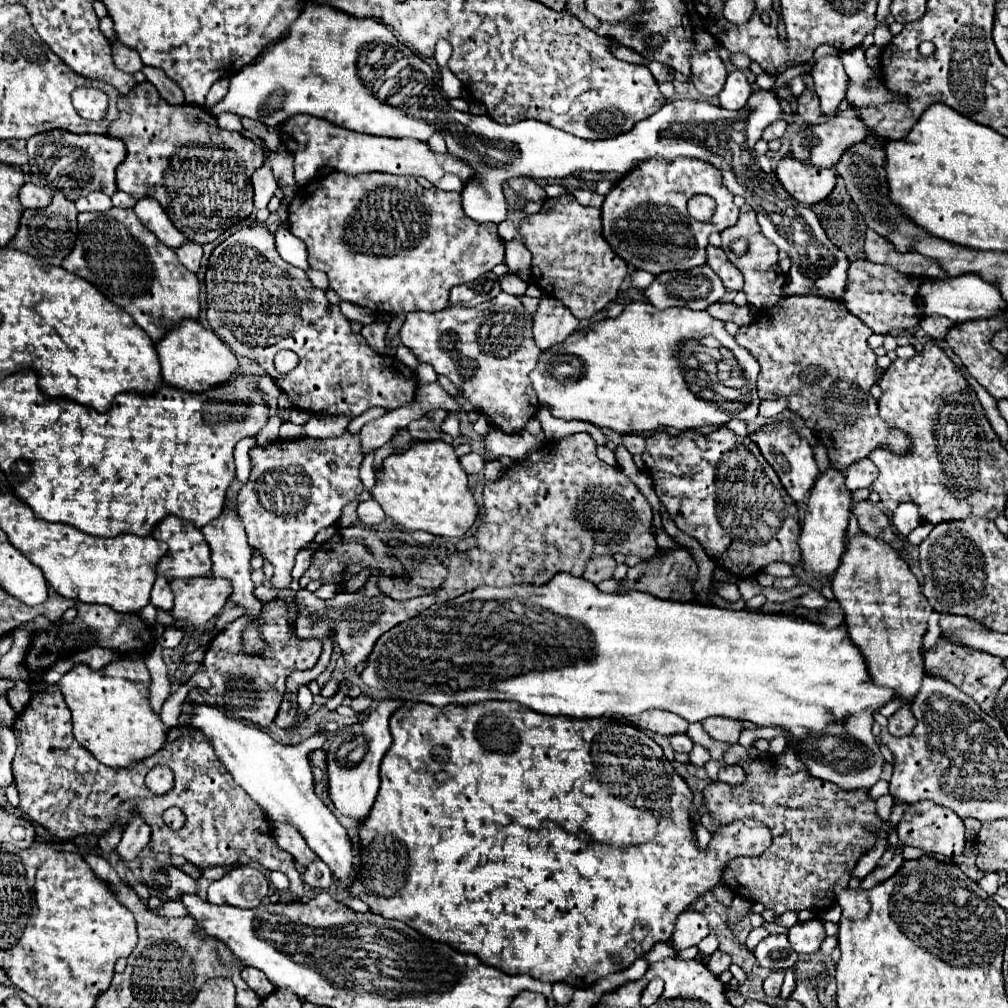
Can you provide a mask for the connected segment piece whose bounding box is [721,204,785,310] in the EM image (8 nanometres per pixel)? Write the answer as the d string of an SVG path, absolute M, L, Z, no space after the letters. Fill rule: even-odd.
M745 204L741 208L741 214L739 214L739 220L735 226L727 228L721 232L721 238L723 238L723 244L721 248L725 250L727 258L743 272L745 276L745 294L747 294L747 302L751 306L755 306L757 310L765 310L765 308L771 308L779 302L779 298L783 296L783 284L785 284L785 276L783 272L779 270L779 264L777 264L777 246L773 242L769 242L761 230L759 230L759 224L757 224L757 218L755 218L755 212L749 204ZM737 238L745 238L749 242L749 250L743 254L743 256L737 256L729 250L729 244Z

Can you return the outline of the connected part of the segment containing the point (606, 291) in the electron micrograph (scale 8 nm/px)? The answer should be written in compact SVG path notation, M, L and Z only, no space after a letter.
M571 194L549 198L543 208L521 220L521 236L533 254L533 282L547 294L561 300L575 318L591 318L617 298L619 286L627 278L627 264L603 238L601 210L581 206Z

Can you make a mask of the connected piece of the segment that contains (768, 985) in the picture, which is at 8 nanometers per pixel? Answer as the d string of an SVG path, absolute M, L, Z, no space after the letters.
M771 972L763 982L763 990L767 996L779 996L781 984L783 984L783 972Z

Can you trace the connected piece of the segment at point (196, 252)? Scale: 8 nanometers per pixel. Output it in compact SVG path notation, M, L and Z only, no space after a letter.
M189 240L189 242L185 242L183 246L179 246L179 248L175 250L175 254L177 254L179 262L181 262L181 264L183 264L187 270L197 272L199 262L201 262L201 256L203 256L201 244L197 244L197 242Z

